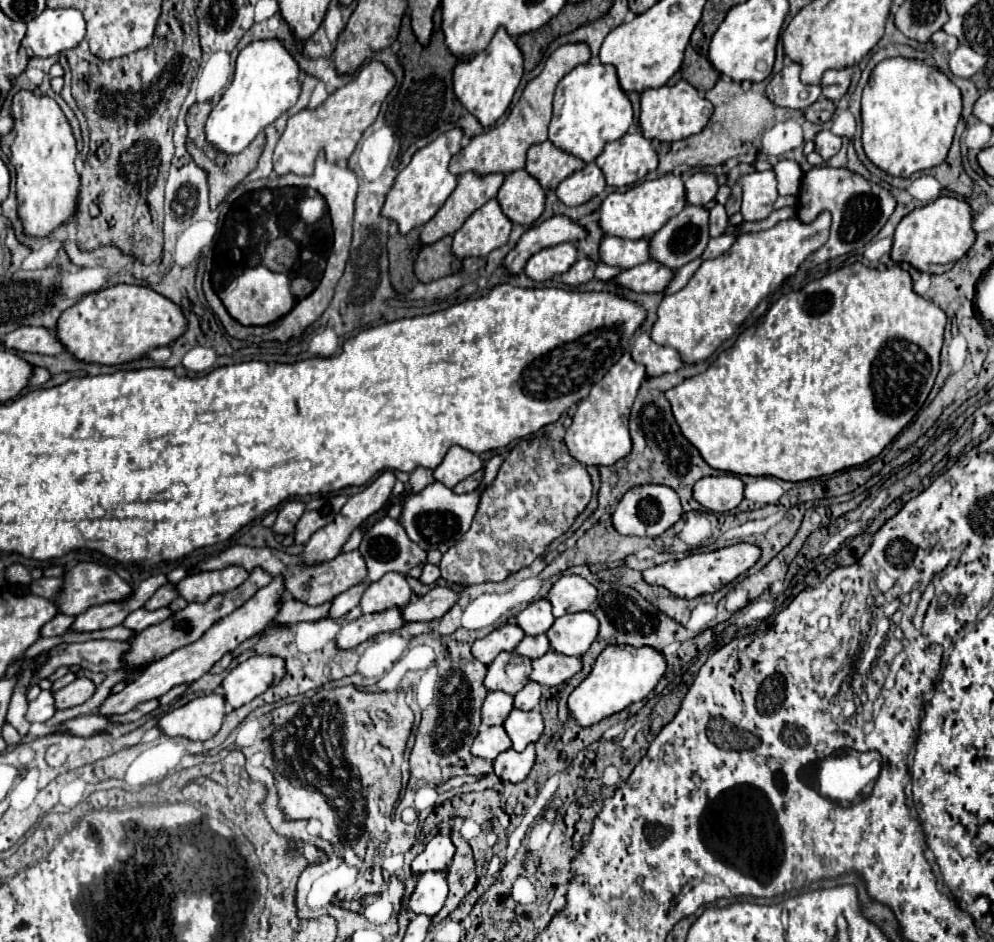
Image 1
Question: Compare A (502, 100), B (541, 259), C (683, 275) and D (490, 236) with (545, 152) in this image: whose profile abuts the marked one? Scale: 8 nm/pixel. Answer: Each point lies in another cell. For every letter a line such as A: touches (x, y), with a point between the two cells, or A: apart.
A: apart
B: apart
C: apart
D: apart

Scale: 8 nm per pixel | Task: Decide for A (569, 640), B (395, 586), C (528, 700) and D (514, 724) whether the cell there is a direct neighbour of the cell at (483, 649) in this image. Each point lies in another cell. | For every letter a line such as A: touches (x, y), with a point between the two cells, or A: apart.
A: apart
B: apart
C: apart
D: apart

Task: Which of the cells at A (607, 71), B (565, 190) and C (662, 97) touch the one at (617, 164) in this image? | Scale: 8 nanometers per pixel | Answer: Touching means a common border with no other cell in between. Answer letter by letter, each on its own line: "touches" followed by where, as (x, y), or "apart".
A: touches (610, 142)
B: touches (601, 171)
C: touches (645, 136)

